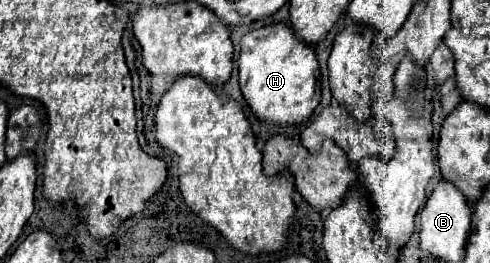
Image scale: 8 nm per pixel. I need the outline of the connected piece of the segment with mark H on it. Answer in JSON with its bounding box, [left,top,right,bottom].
[240,22,320,126]

